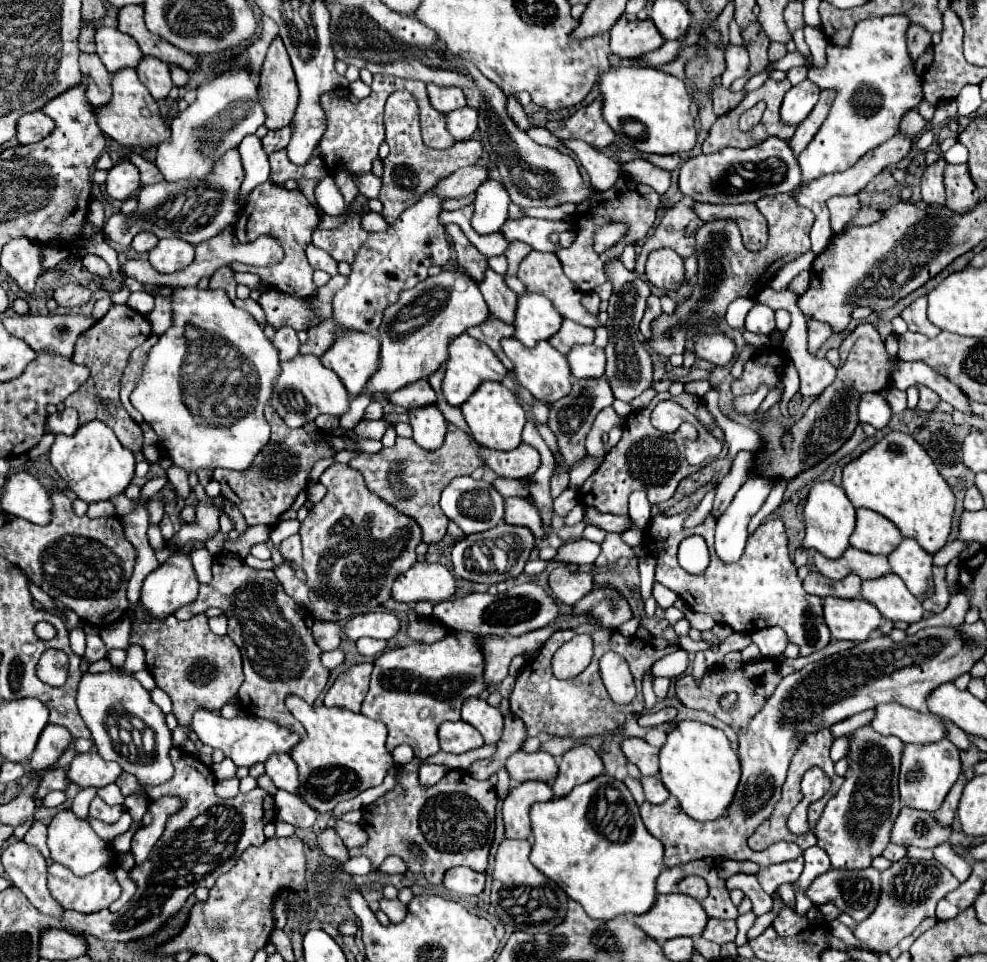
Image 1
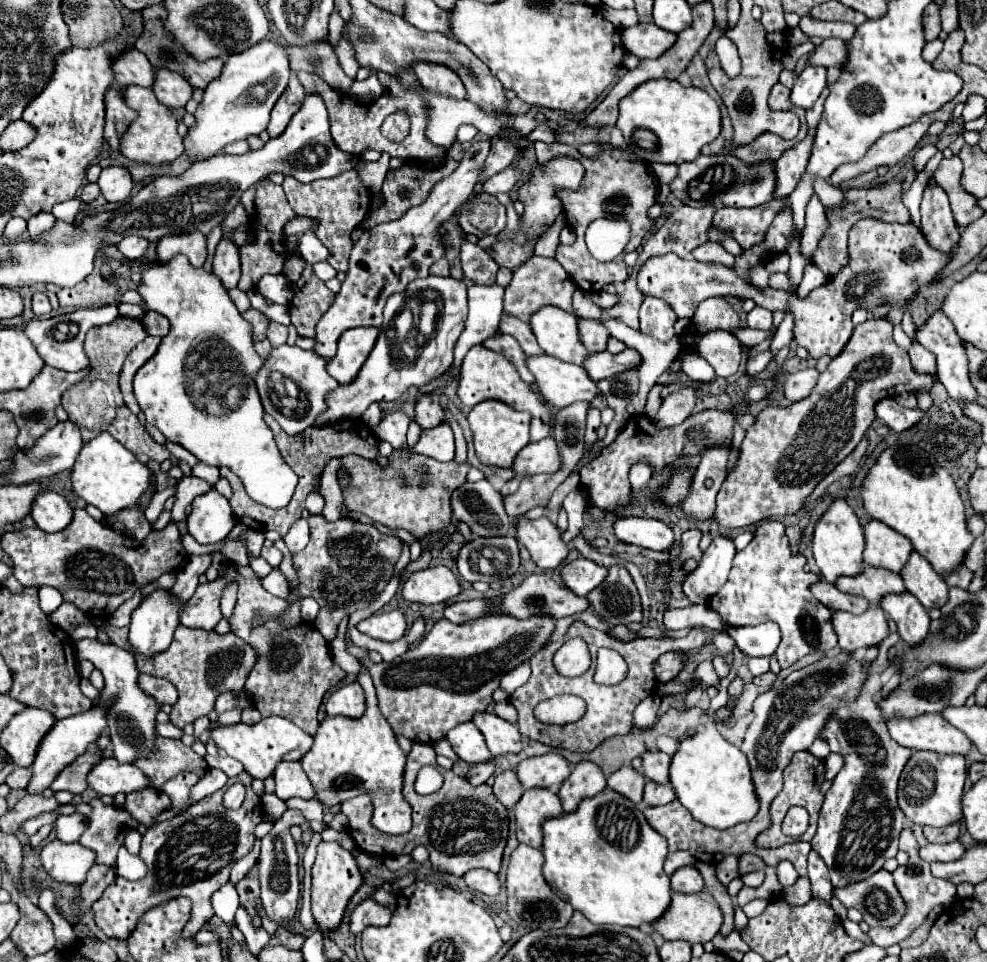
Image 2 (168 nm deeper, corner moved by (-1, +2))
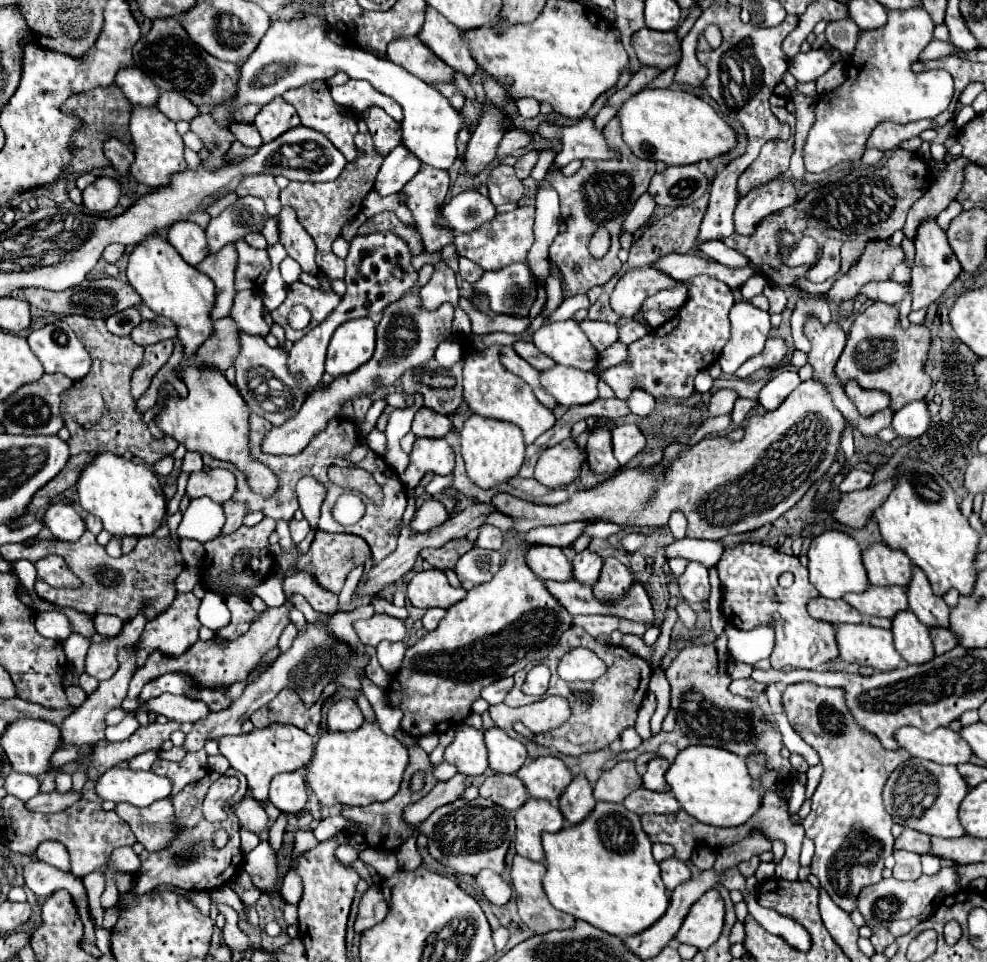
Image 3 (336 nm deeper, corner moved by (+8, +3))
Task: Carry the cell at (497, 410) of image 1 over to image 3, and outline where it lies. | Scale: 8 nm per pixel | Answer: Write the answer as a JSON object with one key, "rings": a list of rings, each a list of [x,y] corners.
{"rings":[[[473,414],[465,420],[465,426],[461,430],[461,454],[465,460],[467,476],[481,490],[495,488],[519,474],[519,468],[525,458],[523,432],[519,432],[519,428],[515,428],[513,424],[503,424],[499,420]]]}

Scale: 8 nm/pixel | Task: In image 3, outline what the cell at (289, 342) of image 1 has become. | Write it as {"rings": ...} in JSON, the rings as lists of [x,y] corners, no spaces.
{"rings":[[[241,290],[235,296],[233,308],[229,312],[229,316],[237,322],[237,326],[247,332],[247,334],[259,334],[259,336],[267,336],[269,334],[269,326],[261,314],[263,310],[263,302],[261,296],[253,290]]]}

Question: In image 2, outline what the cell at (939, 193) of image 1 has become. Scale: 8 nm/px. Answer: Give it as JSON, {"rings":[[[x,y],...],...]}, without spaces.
{"rings":[[[934,183],[924,189],[922,205],[922,231],[928,237],[930,245],[940,251],[950,251],[952,245],[958,243],[960,231],[950,213],[950,203],[946,191]]]}

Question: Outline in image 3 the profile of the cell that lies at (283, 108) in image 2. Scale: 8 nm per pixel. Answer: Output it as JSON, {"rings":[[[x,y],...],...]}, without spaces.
{"rings":[[[283,98],[271,100],[255,118],[255,128],[259,130],[263,142],[271,142],[295,126],[301,126],[301,120],[295,108]]]}

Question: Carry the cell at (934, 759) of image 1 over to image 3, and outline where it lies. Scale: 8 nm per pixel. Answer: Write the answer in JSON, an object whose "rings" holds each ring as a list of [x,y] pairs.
{"rings":[[[909,758],[889,776],[883,788],[885,810],[889,812],[893,822],[941,838],[961,838],[965,834],[957,816],[965,796],[967,784],[955,766],[941,766],[921,758]]]}

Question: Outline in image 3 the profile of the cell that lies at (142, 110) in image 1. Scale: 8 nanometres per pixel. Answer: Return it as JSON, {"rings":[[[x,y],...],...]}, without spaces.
{"rings":[[[133,108],[129,130],[137,148],[135,164],[131,168],[131,174],[137,182],[143,182],[149,188],[165,188],[171,184],[171,176],[187,170],[187,162],[183,156],[183,138],[175,130],[175,122],[167,120],[167,116],[163,116],[157,108]]]}

